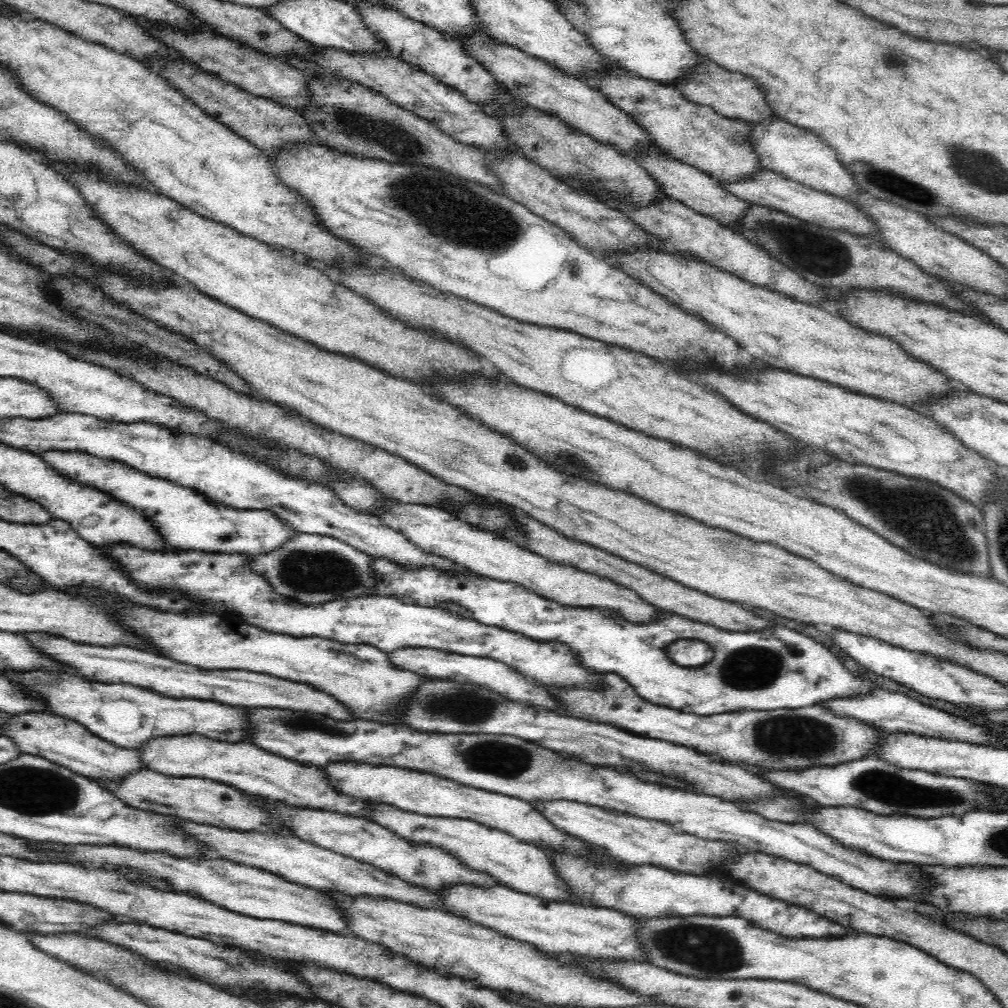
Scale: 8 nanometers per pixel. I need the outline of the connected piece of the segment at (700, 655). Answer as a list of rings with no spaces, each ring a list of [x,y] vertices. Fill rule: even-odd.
[[[695,639],[676,640],[666,648],[667,657],[681,667],[696,668],[706,664],[713,650],[708,644]]]

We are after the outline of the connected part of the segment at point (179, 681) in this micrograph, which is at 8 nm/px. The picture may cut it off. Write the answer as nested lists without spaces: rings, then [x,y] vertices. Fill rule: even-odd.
[[[44,632],[24,633],[26,641],[32,643],[50,658],[69,664],[80,674],[95,678],[98,683],[132,684],[140,688],[176,699],[214,700],[222,704],[251,708],[278,708],[310,715],[322,715],[340,722],[354,720],[353,713],[330,693],[322,692],[306,683],[294,682],[247,670],[204,670],[184,664],[152,651],[132,647],[97,647],[75,644],[63,637],[55,638]]]

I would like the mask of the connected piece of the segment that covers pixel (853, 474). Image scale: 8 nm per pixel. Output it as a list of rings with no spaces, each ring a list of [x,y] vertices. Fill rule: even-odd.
[[[797,443],[788,454],[779,456],[764,450],[762,456],[762,473],[765,480],[786,491],[806,496],[817,505],[835,508],[855,524],[863,527],[890,544],[894,544],[903,552],[948,572],[975,575],[986,579],[993,578],[990,565],[988,541],[984,536],[984,519],[980,508],[968,503],[947,488],[934,484],[925,478],[912,478],[896,472],[874,468],[864,464],[851,464],[840,460],[833,454],[826,453],[816,447],[808,447]]]

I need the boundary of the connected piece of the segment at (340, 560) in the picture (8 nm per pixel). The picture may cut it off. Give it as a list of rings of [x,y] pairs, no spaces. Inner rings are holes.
[[[300,533],[288,544],[274,550],[274,553],[270,552],[268,556],[251,556],[251,558],[254,561],[252,569],[262,573],[278,594],[297,600],[302,604],[320,604],[326,600],[367,596],[370,594],[370,588],[376,584],[376,577],[371,572],[371,557],[330,536]]]

